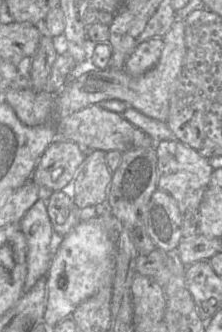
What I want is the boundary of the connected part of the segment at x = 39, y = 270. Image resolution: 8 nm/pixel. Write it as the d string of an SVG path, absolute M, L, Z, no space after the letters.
M39 187L38 200L23 215L19 226L27 242L27 276L24 292L41 277L46 277L52 261L50 244L55 232L47 212L47 200L52 191Z

